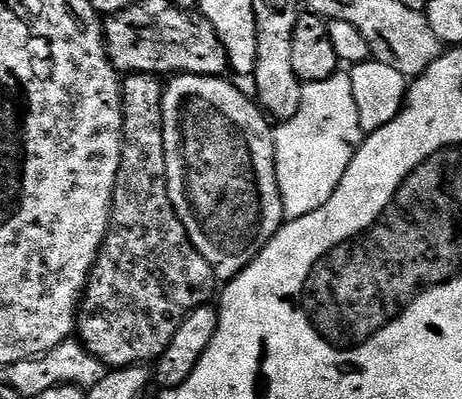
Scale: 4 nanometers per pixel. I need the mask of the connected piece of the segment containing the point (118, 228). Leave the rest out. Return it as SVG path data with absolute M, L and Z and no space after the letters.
M149 73L127 76L122 83L124 131L122 162L114 188L112 222L78 307L77 340L110 369L146 365L164 355L176 327L214 293L212 267L196 251L168 195L164 131L163 82Z

